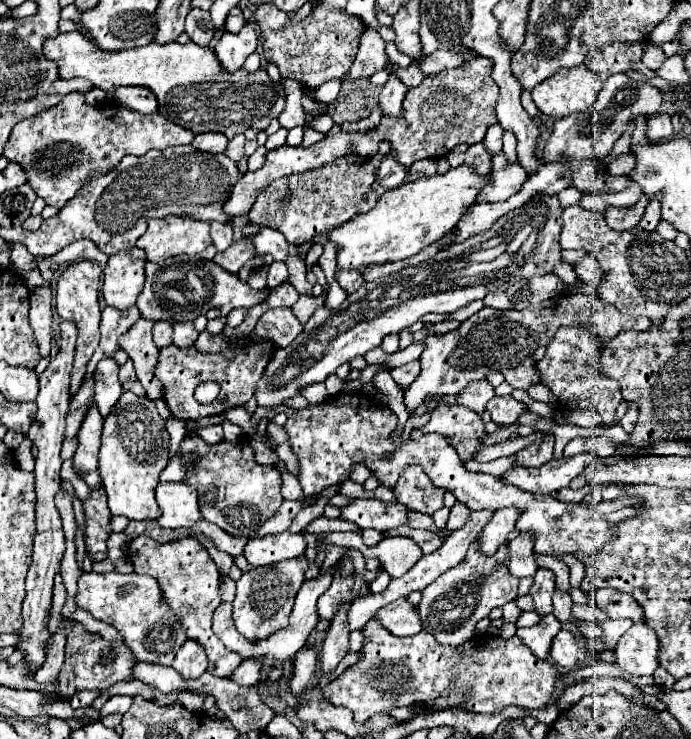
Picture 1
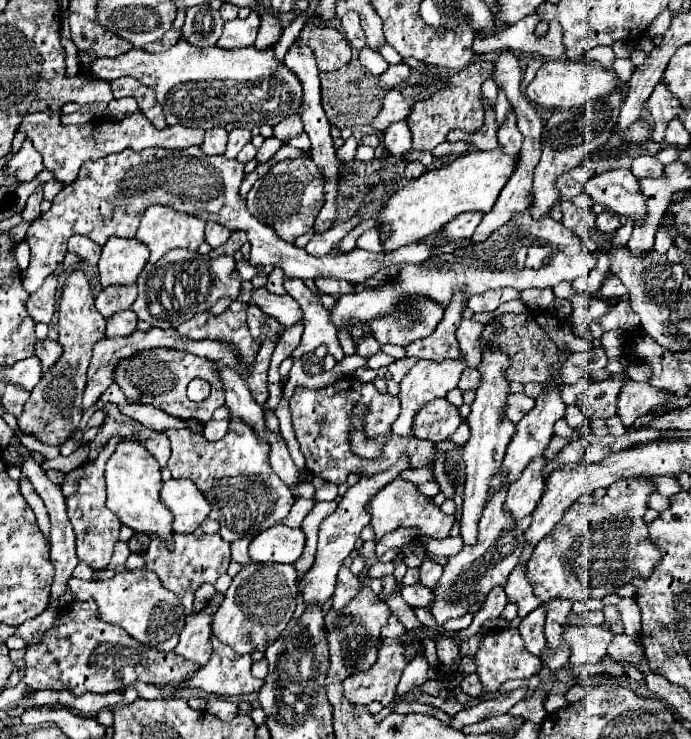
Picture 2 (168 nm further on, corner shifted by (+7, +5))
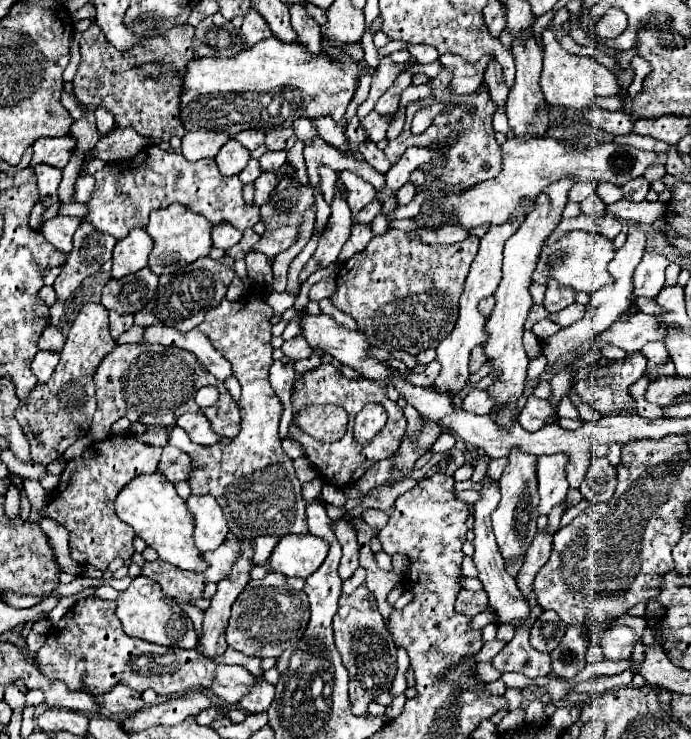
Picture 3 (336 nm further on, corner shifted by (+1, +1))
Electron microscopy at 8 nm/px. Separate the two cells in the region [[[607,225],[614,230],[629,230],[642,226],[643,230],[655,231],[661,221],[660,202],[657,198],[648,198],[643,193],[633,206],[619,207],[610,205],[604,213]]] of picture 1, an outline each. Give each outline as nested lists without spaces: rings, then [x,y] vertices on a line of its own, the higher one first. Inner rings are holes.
[[[643,193],[633,206],[619,207],[610,205],[604,213],[607,225],[613,227],[614,230],[629,230],[634,228],[642,220],[642,214],[649,205],[650,199]]]
[[[650,198],[649,205],[644,210],[642,220],[639,221],[638,226],[642,226],[643,230],[655,231],[661,219],[659,199]]]

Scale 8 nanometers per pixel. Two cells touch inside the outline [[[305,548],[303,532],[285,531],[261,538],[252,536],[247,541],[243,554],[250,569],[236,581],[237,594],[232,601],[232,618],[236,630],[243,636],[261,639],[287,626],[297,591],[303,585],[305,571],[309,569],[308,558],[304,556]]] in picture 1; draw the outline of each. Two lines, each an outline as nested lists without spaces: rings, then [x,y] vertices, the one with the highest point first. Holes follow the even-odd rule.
[[[289,531],[266,534],[263,537],[252,536],[244,546],[243,554],[252,569],[259,566],[274,565],[275,562],[304,556],[306,548],[302,533]]]
[[[299,556],[243,572],[243,576],[236,581],[237,594],[232,601],[232,618],[236,630],[248,639],[261,639],[287,626],[297,591],[303,585],[307,569],[308,558]]]

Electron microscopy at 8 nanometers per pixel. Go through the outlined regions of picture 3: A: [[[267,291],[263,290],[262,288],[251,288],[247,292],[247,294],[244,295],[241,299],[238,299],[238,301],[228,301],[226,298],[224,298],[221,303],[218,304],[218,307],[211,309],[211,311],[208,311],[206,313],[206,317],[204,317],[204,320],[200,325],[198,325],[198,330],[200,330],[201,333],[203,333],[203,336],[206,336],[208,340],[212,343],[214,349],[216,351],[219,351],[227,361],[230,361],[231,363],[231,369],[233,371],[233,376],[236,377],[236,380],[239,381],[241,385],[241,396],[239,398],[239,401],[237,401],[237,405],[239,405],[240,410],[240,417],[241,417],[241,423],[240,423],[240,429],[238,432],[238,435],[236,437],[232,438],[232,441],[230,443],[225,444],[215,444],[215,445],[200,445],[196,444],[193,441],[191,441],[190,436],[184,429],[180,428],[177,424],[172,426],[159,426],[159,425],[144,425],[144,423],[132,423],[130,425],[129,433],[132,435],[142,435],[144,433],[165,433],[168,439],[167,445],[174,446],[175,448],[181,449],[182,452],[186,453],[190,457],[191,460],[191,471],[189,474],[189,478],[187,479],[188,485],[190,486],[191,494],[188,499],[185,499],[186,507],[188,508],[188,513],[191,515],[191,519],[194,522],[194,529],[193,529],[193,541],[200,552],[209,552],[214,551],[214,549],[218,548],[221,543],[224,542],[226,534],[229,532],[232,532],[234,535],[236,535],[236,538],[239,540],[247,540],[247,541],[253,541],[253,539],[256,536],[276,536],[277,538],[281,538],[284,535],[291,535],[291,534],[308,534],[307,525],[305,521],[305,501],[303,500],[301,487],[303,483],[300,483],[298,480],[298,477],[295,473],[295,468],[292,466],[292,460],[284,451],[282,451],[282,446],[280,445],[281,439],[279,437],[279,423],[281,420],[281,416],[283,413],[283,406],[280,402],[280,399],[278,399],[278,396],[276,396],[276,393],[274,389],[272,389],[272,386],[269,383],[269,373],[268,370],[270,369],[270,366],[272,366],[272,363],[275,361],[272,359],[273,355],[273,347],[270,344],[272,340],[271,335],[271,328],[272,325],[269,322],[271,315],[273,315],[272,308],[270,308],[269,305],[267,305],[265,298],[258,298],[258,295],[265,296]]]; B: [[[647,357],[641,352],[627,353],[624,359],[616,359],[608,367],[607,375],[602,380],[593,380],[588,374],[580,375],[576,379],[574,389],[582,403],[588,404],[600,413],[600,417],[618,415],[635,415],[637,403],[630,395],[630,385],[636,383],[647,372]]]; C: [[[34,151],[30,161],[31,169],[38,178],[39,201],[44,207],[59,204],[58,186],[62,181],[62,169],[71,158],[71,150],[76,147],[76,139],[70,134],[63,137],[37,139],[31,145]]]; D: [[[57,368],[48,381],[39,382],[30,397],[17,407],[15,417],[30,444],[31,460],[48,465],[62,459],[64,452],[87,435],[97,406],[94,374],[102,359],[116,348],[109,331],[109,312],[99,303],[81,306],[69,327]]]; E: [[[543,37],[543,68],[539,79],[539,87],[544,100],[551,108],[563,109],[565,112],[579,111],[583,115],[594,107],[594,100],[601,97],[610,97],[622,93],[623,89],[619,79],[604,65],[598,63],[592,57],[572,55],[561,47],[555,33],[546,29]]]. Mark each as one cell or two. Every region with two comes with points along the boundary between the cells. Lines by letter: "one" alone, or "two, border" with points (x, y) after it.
A: two, border (191, 494), (209, 494), (212, 496), (221, 508), (229, 531)
B: one
C: two, border (35, 169), (38, 164), (42, 163), (50, 164), (61, 170)
D: one
E: one

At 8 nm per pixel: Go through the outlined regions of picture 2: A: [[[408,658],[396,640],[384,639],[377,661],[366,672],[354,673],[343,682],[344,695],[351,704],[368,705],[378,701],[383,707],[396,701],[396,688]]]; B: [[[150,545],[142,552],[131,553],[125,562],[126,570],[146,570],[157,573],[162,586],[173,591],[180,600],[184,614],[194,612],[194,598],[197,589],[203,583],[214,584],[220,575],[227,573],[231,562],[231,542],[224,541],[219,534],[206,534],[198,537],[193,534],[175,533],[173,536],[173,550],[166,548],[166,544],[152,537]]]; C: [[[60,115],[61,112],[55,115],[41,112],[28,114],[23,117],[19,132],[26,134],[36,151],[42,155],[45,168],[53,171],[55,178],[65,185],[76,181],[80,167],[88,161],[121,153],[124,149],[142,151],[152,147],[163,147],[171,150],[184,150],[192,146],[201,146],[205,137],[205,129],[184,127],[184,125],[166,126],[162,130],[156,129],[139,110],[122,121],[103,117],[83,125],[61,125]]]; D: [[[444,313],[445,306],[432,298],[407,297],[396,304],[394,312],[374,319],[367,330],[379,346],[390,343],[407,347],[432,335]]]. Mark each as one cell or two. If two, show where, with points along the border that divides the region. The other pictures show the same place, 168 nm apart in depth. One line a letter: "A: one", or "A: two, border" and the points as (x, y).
A: one
B: one
C: one
D: one

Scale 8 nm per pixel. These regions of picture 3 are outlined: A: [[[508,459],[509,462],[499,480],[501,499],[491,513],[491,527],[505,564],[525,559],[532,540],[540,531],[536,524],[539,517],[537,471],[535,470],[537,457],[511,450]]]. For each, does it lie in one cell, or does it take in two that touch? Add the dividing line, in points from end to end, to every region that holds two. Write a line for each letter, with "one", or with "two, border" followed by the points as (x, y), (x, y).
A: one

